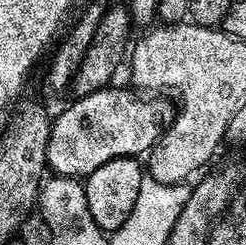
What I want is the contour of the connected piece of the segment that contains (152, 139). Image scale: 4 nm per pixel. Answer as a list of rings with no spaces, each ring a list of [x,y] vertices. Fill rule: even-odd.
[[[104,88],[84,98],[75,98],[72,106],[67,106],[51,122],[47,141],[47,165],[52,175],[60,178],[86,179],[88,174],[97,172],[101,164],[109,164],[114,158],[133,158],[148,153],[158,142],[161,133],[159,118],[147,102],[134,98],[127,90]]]

